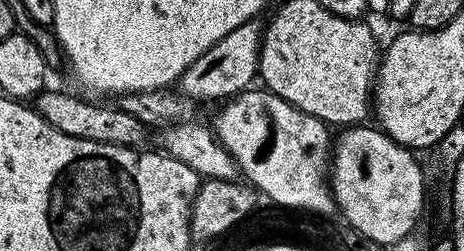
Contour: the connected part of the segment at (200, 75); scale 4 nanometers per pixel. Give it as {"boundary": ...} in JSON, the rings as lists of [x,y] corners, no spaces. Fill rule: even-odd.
{"boundary":[[[261,20],[245,21],[236,31],[228,31],[220,43],[208,47],[200,59],[196,59],[178,78],[176,85],[183,97],[191,102],[218,101],[227,99],[251,88],[258,77],[258,56],[262,46],[264,25]]]}

